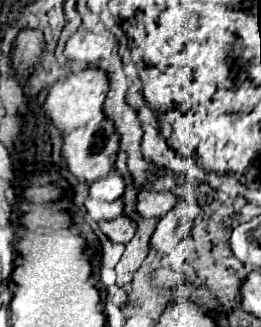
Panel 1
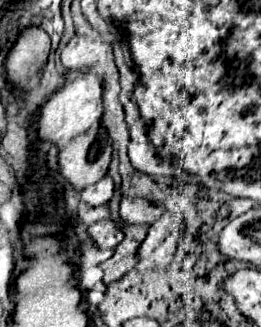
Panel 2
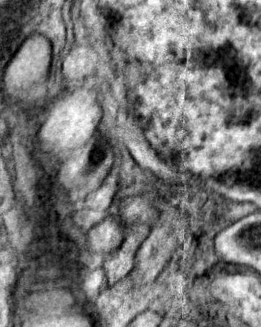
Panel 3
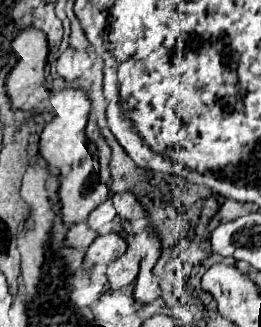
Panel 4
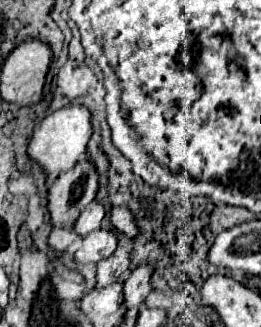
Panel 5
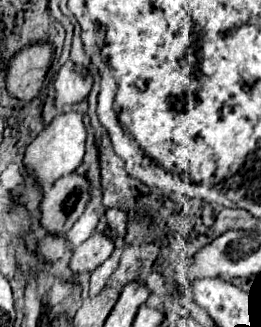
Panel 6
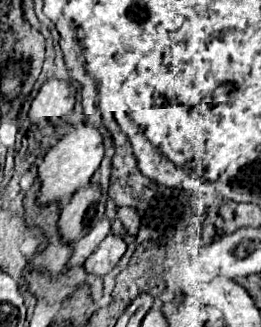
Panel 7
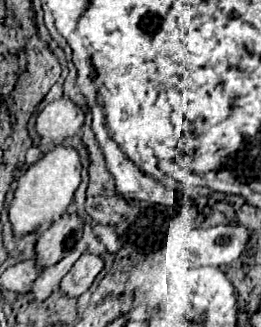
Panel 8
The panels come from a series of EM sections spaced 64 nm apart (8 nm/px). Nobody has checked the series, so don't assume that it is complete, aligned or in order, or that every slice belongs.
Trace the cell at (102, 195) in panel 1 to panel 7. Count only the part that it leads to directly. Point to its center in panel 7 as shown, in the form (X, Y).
(98, 233)

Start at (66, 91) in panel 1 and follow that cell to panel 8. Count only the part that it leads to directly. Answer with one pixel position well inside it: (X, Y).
(47, 189)

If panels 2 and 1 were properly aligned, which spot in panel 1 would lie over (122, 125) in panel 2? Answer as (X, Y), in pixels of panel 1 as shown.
(125, 123)

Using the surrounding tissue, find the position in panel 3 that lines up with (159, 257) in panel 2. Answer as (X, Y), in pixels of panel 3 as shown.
(160, 255)

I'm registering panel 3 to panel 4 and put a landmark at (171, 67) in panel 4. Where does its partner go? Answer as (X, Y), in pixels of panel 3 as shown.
(178, 73)

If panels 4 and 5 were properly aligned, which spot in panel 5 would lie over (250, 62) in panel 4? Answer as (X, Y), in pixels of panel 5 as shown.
(256, 71)

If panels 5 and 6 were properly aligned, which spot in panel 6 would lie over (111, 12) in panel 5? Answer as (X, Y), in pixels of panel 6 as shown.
(114, 6)

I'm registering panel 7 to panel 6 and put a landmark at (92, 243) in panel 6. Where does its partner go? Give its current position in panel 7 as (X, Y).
(110, 240)

